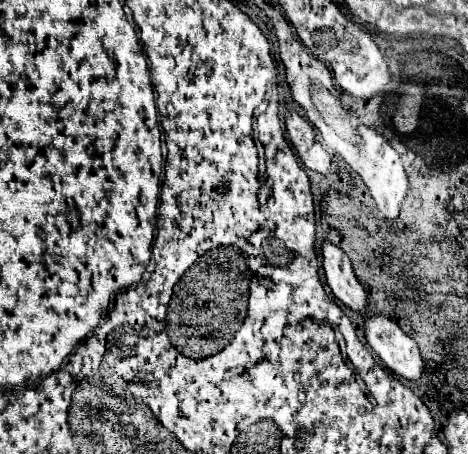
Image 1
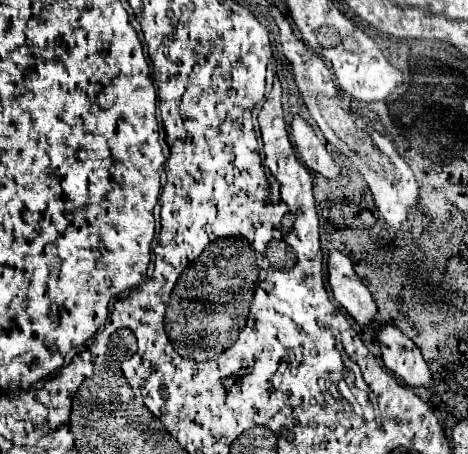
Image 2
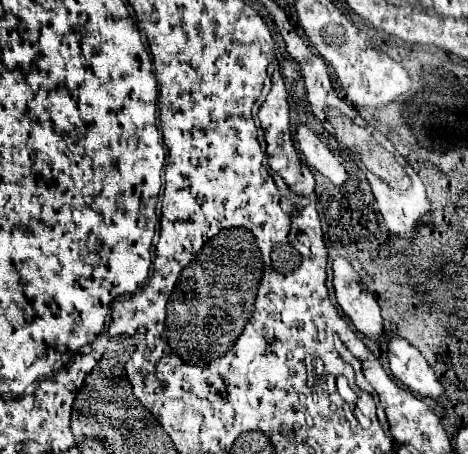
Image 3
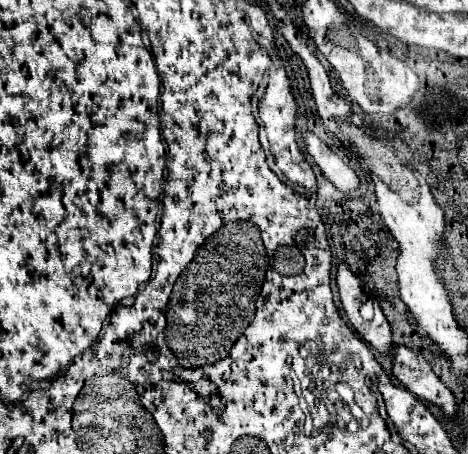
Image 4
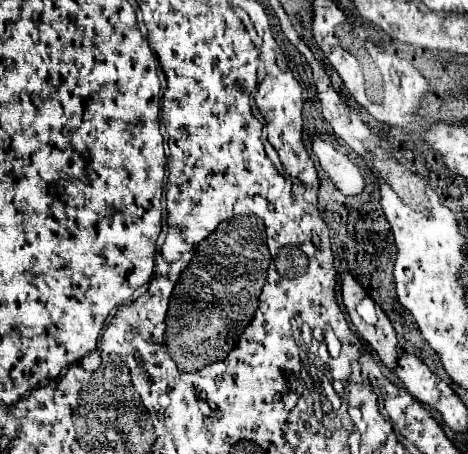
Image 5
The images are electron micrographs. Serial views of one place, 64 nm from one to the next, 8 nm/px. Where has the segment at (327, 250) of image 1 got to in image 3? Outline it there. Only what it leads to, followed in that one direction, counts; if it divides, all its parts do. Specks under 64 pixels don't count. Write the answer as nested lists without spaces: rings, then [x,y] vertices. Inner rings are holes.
[[[336,256],[334,264],[334,292],[342,312],[350,318],[356,330],[380,344],[384,340],[384,320],[380,316],[380,306],[372,292],[360,282],[360,276],[352,270],[344,256]]]

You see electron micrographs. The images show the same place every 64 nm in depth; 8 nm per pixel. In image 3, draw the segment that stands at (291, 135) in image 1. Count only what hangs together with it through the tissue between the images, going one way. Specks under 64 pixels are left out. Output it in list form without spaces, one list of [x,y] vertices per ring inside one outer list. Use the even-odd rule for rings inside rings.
[[[300,124],[296,128],[296,140],[298,140],[298,150],[304,154],[306,164],[314,166],[336,186],[344,186],[350,182],[348,170],[338,162],[338,158],[330,152],[330,148],[308,126]]]

